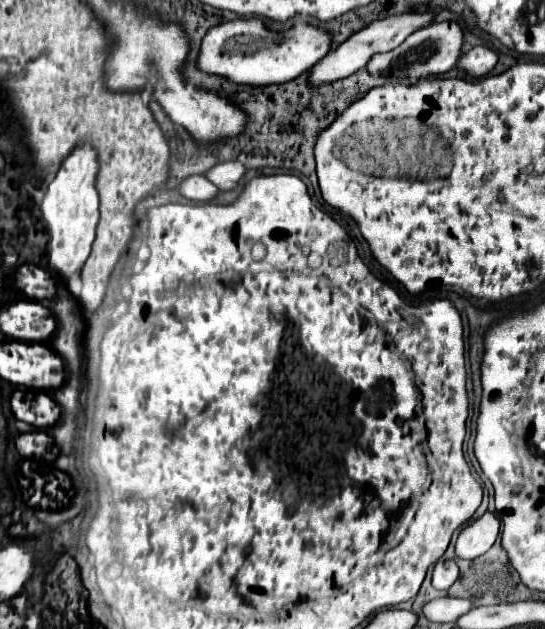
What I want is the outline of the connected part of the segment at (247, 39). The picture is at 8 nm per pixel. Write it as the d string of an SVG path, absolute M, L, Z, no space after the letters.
M256 18L228 20L210 28L200 44L196 68L206 74L216 74L234 84L268 86L288 82L312 68L320 56L330 50L332 36L310 24L298 24L286 32L270 32Z

